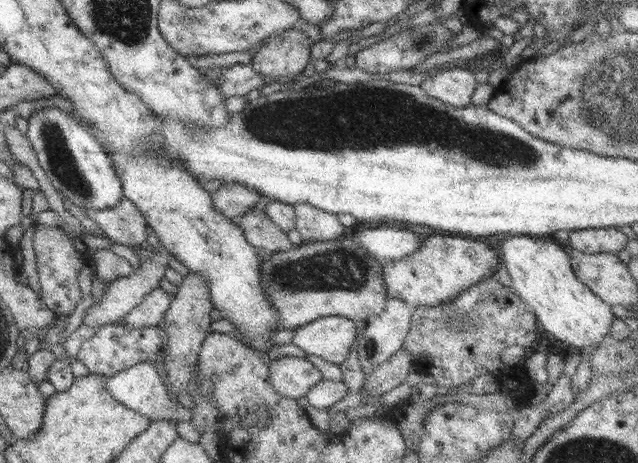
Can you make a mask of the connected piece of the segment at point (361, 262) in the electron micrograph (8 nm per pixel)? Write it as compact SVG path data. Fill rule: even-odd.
M346 236L330 241L303 242L288 252L274 253L268 261L261 262L261 281L273 307L276 307L279 330L296 330L326 316L345 316L362 323L369 317L382 314L386 310L388 297L383 279L385 263L368 254L360 242Z

